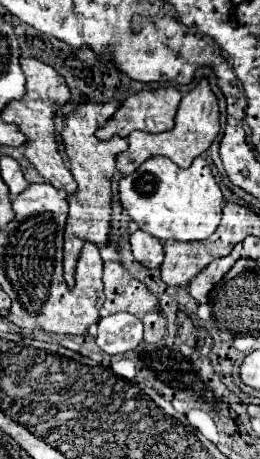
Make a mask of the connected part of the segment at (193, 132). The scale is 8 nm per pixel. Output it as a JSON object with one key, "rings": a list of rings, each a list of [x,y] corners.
{"rings":[[[200,80],[200,84],[198,84],[194,90],[190,90],[190,92],[180,100],[180,106],[178,106],[178,112],[176,112],[176,128],[170,130],[170,132],[162,132],[162,134],[132,132],[132,134],[128,136],[128,142],[132,142],[132,144],[130,144],[130,150],[118,156],[116,168],[118,168],[124,176],[128,176],[128,174],[132,174],[140,164],[144,164],[148,158],[154,158],[154,156],[170,158],[176,166],[188,168],[196,156],[200,156],[204,150],[208,150],[208,146],[210,146],[212,140],[216,138],[218,130],[220,130],[220,122],[218,122],[218,100],[216,100],[214,92],[210,90],[208,80]]]}

